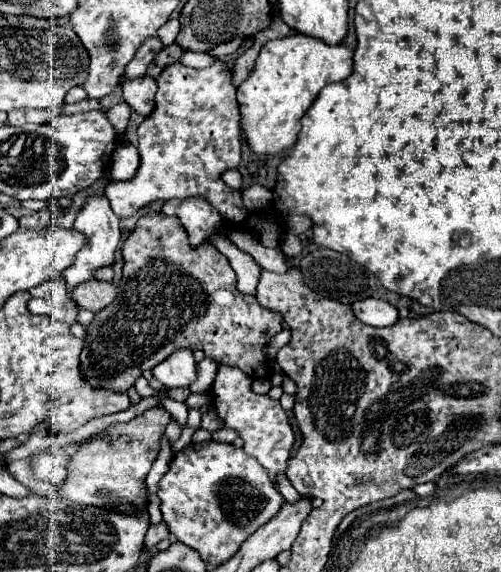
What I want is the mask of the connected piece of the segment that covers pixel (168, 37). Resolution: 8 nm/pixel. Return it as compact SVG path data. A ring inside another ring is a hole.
M173 17L173 19L169 19L169 21L157 31L157 37L159 37L161 43L167 47L167 45L173 45L173 43L175 43L177 33L179 33L179 21Z

